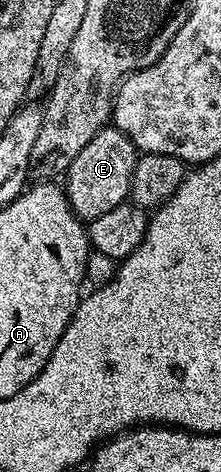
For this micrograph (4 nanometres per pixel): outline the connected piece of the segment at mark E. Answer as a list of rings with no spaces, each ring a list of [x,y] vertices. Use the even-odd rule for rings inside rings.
[[[106,128],[93,137],[91,144],[71,160],[68,170],[63,175],[63,189],[69,208],[88,224],[99,216],[111,212],[119,204],[129,198],[131,172],[135,172],[138,149],[125,133],[116,128]],[[65,181],[65,182],[64,182]]]

